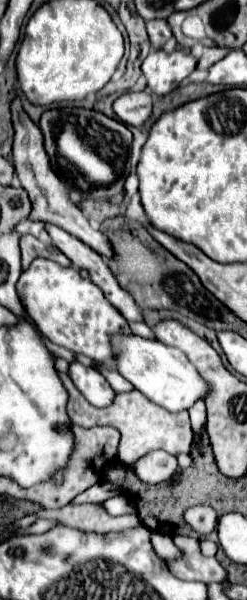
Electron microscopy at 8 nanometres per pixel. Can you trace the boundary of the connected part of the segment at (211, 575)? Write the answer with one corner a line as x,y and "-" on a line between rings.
175,536
175,546
181,550
181,556
165,560
173,576
181,580
199,580
205,584
225,580
225,568
215,558
205,558
199,552
199,540

